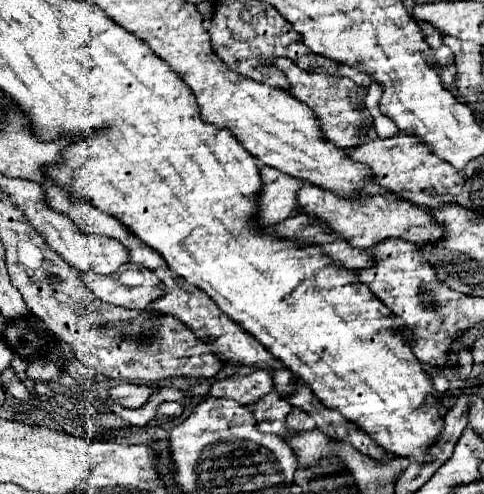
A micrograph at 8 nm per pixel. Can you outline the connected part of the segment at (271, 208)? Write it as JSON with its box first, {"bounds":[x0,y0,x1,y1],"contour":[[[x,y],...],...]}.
{"bounds":[254,166,302,226],"contour":[[[268,166],[260,168],[260,176],[262,176],[262,192],[258,192],[256,198],[256,204],[260,204],[260,210],[254,216],[256,224],[270,226],[296,214],[298,212],[296,192],[302,186],[302,180]]]}

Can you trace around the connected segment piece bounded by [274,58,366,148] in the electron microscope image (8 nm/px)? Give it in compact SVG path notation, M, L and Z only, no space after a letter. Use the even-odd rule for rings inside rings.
M276 60L274 64L276 68L280 68L288 82L292 84L290 86L290 94L304 102L308 108L312 108L312 112L316 112L316 118L318 118L318 124L320 124L320 130L322 130L322 136L336 144L338 148L354 148L358 146L362 140L360 140L360 134L358 134L358 126L362 124L364 116L356 110L358 104L364 102L364 96L366 96L366 90L356 86L352 80L348 78L340 78L340 76L330 76L330 74L316 74L316 72L306 72L306 70L300 70L292 60Z

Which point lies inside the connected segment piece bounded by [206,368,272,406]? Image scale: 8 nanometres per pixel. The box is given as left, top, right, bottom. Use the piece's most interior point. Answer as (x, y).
(245, 389)

